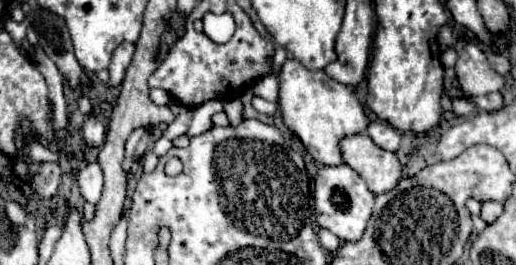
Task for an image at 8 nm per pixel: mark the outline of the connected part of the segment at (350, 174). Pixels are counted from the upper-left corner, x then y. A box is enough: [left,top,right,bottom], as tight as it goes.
[314,165,374,241]

